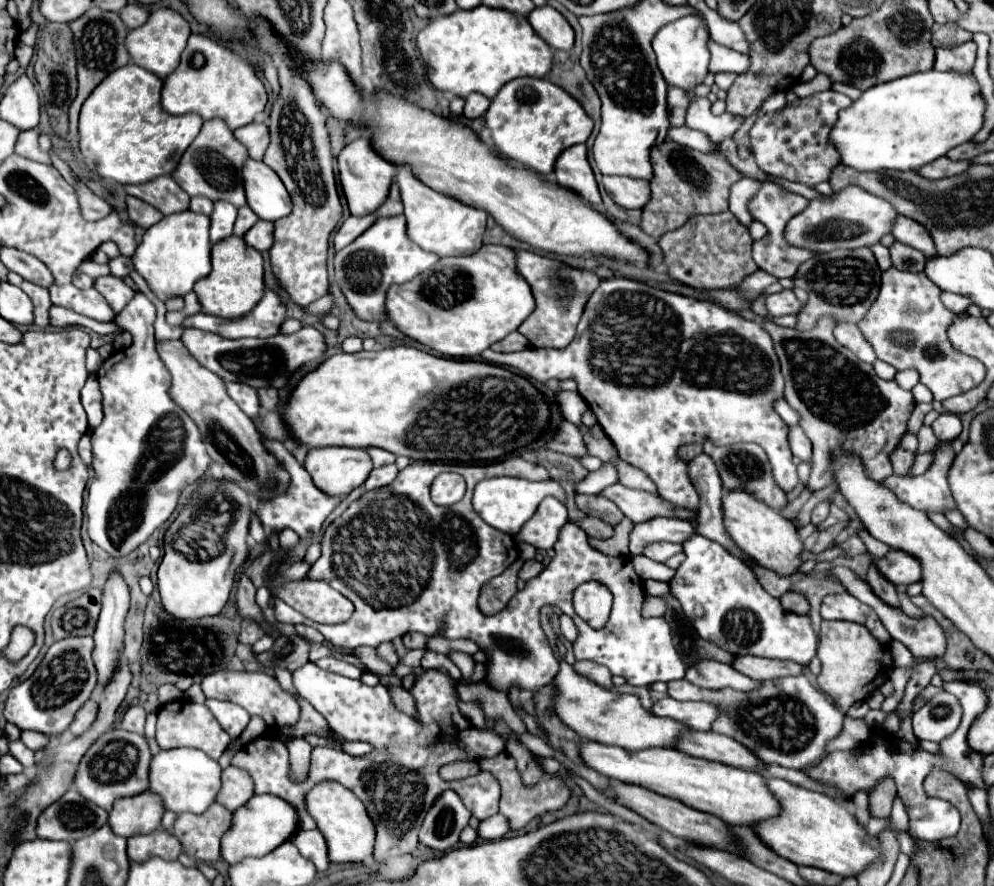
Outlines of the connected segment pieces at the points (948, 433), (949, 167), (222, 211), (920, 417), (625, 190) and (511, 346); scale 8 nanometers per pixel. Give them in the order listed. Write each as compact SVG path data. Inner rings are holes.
M943 413L939 419L933 421L931 427L933 427L935 437L941 439L941 441L953 441L953 439L957 439L959 433L961 433L961 429L963 429L959 417L951 415L951 413Z
M939 157L933 163L923 165L919 171L919 175L927 177L927 179L945 179L945 177L953 177L963 173L969 167L967 161L951 161L947 157Z
M215 201L215 211L211 215L211 243L217 243L233 233L233 223L237 219L237 207L227 201Z
M916 403L908 421L908 433L916 435L923 424L925 415L932 409L932 403Z
M603 177L603 185L611 199L625 209L643 209L651 197L647 181L631 177Z
M513 331L509 333L505 339L501 339L499 343L495 343L491 349L493 351L499 351L499 353L509 353L509 351L521 351L521 349L527 349L527 339L519 333L519 331Z

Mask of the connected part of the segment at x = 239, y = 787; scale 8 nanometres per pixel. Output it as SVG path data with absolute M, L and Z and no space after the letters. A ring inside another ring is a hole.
M229 765L227 769L223 769L221 781L223 781L223 787L217 795L217 801L225 805L229 811L243 807L255 795L251 775L239 767Z

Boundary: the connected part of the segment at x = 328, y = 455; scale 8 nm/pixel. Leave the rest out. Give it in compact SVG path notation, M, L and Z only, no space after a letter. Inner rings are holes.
M319 447L305 457L305 469L327 495L347 495L369 477L373 463L365 449Z

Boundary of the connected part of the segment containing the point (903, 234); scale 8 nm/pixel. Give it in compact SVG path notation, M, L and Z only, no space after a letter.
M897 217L891 233L897 241L901 241L901 243L913 247L913 249L919 249L925 257L935 257L937 255L931 235L917 221L911 221L907 217Z

